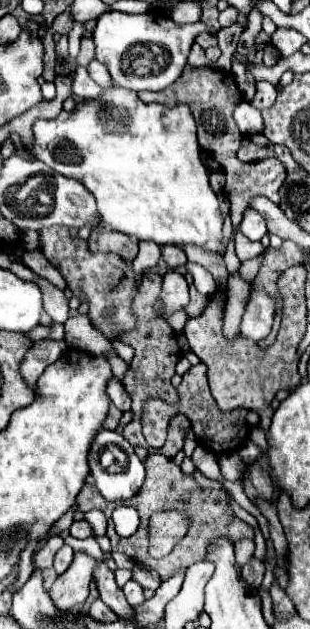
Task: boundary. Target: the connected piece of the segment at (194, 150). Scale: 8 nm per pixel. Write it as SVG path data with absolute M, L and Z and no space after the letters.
M114 87L104 91L104 99L77 105L73 113L61 111L53 121L37 121L33 135L35 147L31 153L63 177L73 177L83 183L95 195L103 223L113 231L157 245L175 245L181 249L185 245L197 245L203 251L225 257L227 245L223 239L219 199L211 189L209 173L201 163L195 121L187 107L167 109L159 103L143 105L135 91Z

